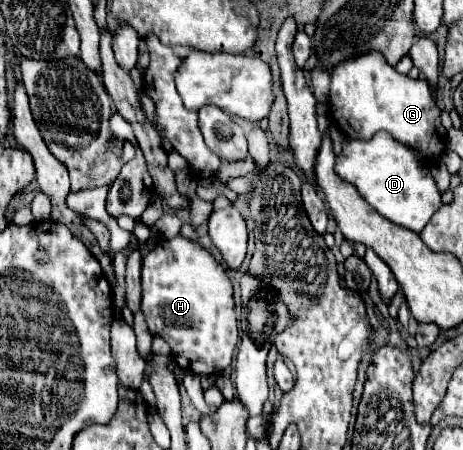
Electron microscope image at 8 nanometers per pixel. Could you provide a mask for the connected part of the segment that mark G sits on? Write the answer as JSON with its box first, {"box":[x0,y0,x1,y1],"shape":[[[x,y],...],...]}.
{"box":[329,51,447,161],"shape":[[[367,51],[333,67],[329,91],[331,119],[343,137],[367,141],[375,133],[387,131],[397,141],[419,149],[433,161],[445,151],[447,135],[439,119],[441,109],[429,91],[429,83],[423,83],[423,79],[411,79],[393,65],[387,65],[381,51]]]}

